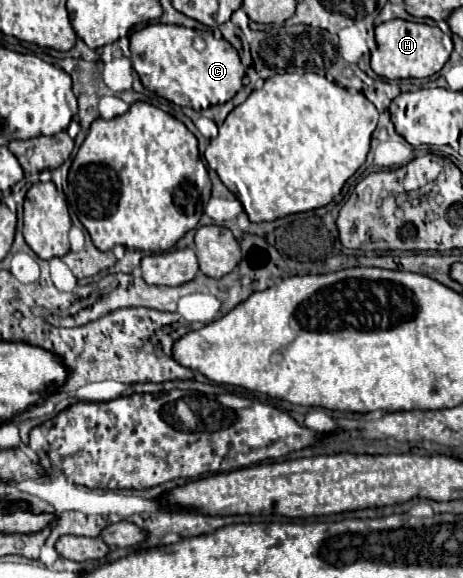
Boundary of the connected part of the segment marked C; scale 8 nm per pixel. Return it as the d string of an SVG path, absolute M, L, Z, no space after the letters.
M161 22L147 24L131 34L131 62L145 88L157 92L159 96L167 98L177 106L191 106L197 112L231 100L241 90L245 76L245 68L239 60L239 54L227 40L223 38L217 40L211 30L195 30L185 26L161 24Z

